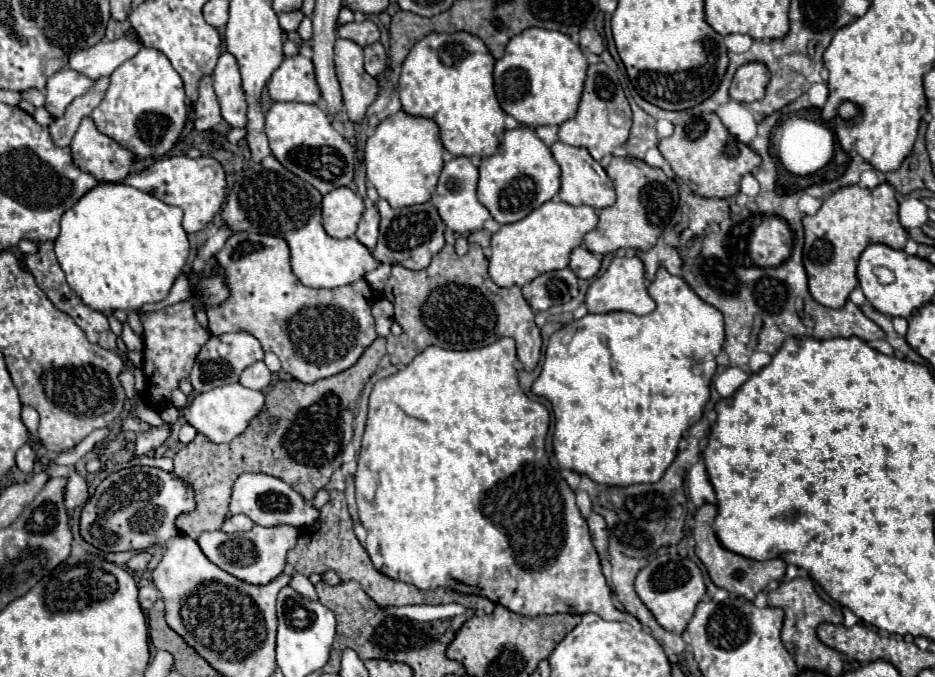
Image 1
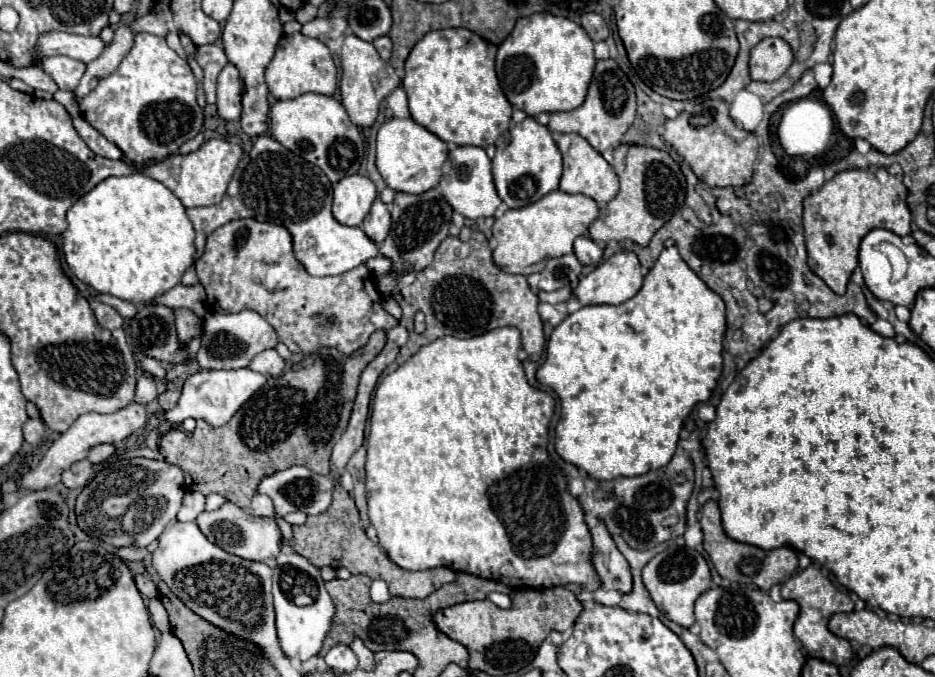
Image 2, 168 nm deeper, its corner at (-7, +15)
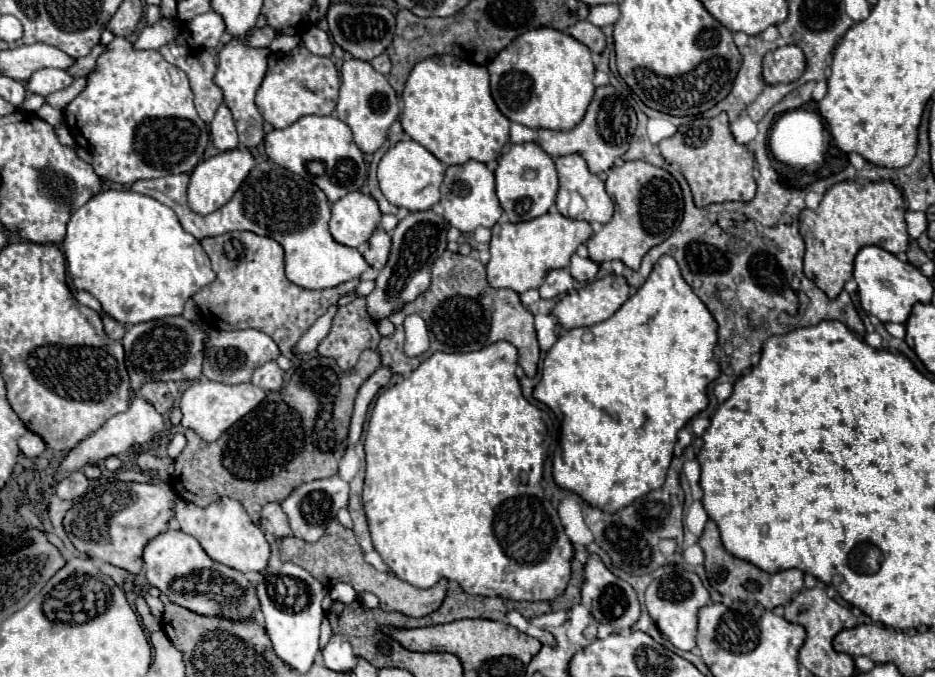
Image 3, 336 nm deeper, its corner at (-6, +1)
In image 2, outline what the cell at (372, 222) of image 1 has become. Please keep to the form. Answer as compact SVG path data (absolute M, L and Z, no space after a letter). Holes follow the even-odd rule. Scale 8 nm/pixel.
M377 199L371 207L371 213L365 217L361 229L365 231L365 235L375 241L377 245L383 243L383 239L387 237L389 233L389 227L391 227L391 215L389 215L389 207Z

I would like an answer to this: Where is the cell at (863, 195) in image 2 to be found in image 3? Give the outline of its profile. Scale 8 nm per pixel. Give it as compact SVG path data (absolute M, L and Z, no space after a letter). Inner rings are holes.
M856 181L836 183L824 193L824 199L816 209L804 209L800 213L800 233L806 243L804 275L814 281L830 299L836 299L842 289L854 293L858 285L852 279L852 263L862 247L878 245L894 255L908 249L910 235L906 231L904 213L906 203L902 189L898 189L892 181L866 185Z

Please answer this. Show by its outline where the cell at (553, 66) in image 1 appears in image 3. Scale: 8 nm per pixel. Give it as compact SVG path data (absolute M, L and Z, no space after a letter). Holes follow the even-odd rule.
M538 27L518 35L488 65L492 97L514 123L532 129L568 131L578 125L594 95L594 63L590 49L572 35Z

